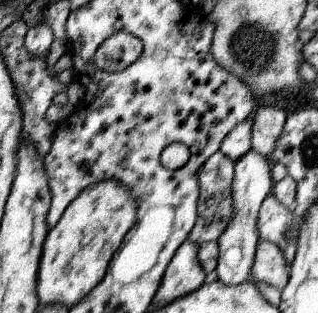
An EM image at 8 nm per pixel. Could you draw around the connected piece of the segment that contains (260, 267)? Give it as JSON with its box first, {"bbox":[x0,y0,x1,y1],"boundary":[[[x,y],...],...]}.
{"bbox":[252,240,290,292],"boundary":[[[261,240],[257,246],[252,276],[255,281],[265,282],[282,292],[290,282],[290,264],[275,244]]]}

